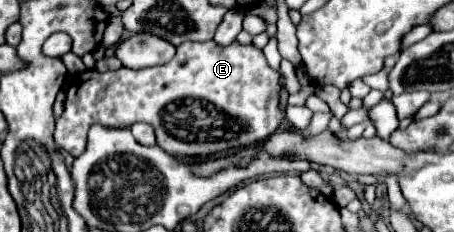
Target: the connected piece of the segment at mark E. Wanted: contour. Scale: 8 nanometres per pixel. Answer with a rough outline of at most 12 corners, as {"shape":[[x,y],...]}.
{"shape":[[253,43],[75,75],[55,143],[143,121],[171,155],[223,155],[285,121]]}

